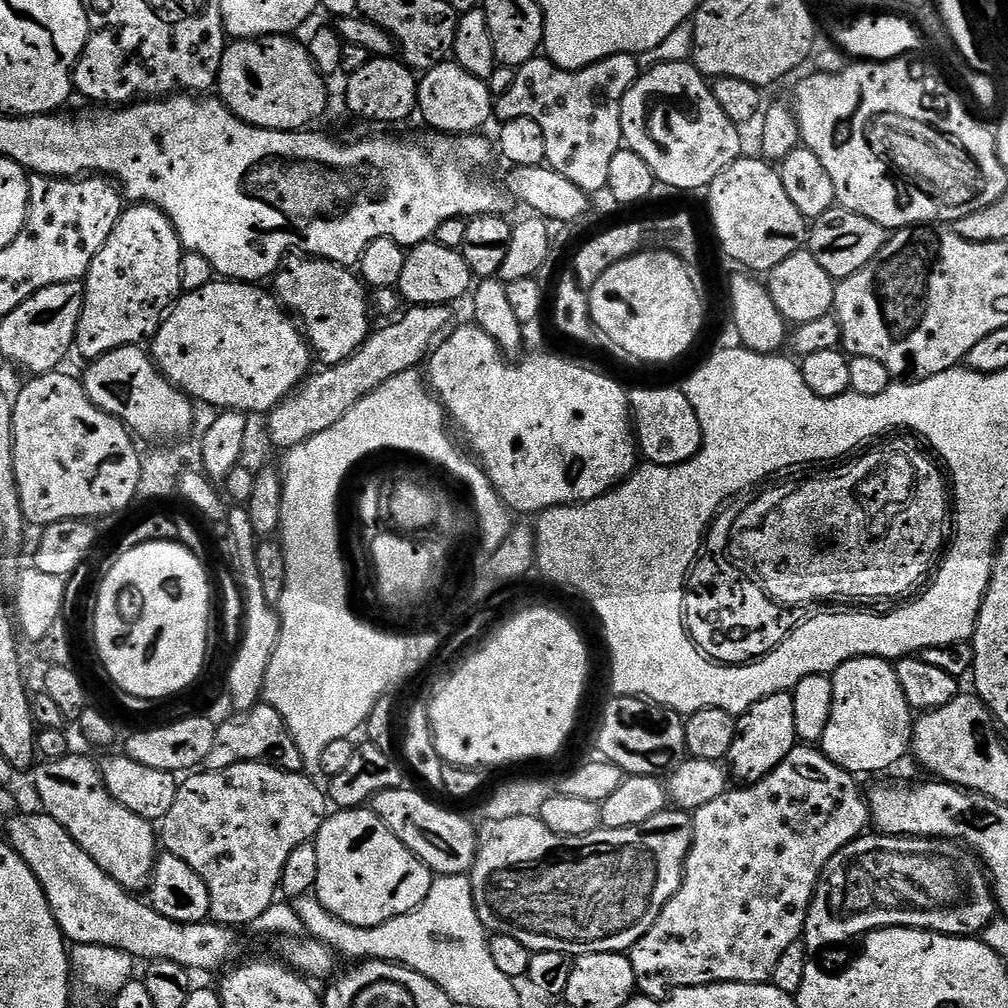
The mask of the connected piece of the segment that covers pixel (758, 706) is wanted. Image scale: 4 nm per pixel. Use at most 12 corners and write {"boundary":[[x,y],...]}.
{"boundary":[[792,694],[737,719],[726,757],[735,783],[756,784],[797,745]]}

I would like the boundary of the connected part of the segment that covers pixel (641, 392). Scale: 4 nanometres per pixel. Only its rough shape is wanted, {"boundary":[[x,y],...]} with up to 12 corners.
{"boundary":[[679,387],[628,392],[649,464],[693,460],[704,444]]}

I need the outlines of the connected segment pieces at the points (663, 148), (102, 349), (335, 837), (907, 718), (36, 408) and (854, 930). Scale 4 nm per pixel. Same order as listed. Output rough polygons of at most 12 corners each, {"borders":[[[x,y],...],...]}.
{"borders":[[[695,64],[649,68],[624,144],[657,181],[707,189],[741,129]],[[125,207],[82,281],[85,361],[160,331],[185,251],[162,209]],[[367,807],[316,835],[314,895],[373,928],[430,894],[427,868]],[[856,656],[831,673],[819,747],[853,774],[912,747],[895,667]],[[64,370],[12,406],[28,524],[137,499],[142,452]],[[865,834],[838,850],[802,940],[879,928],[976,938],[997,916],[954,840]]]}

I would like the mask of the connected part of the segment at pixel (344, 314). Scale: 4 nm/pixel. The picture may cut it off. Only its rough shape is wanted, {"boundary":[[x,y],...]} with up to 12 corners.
{"boundary":[[292,258],[274,295],[321,365],[346,362],[373,331],[351,267]]}

